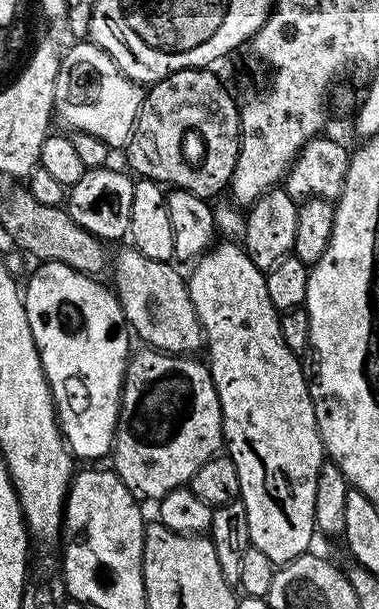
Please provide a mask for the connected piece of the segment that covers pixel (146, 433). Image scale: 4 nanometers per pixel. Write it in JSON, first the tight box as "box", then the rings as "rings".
{"box":[111,348,223,500],"rings":[[[141,348],[130,357],[125,367],[125,382],[121,385],[121,411],[117,417],[117,436],[111,451],[112,469],[138,500],[159,500],[167,492],[188,484],[191,476],[217,457],[223,450],[221,405],[215,392],[213,377],[204,361],[183,354],[167,354],[163,350]]]}

